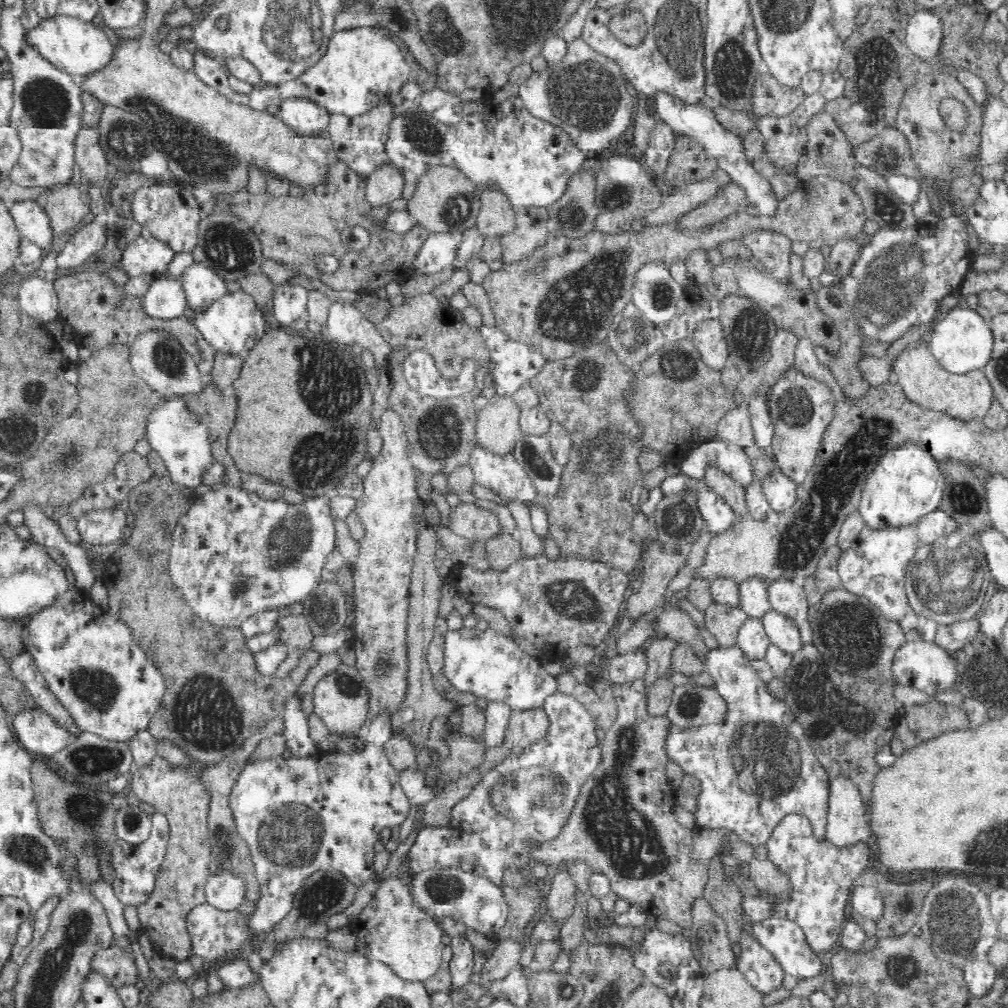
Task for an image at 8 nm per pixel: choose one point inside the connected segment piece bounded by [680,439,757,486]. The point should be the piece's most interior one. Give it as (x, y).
(731, 458)

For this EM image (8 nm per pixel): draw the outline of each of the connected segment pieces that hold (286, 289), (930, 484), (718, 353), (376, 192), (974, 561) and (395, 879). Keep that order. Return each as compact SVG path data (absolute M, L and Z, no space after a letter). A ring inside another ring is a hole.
M284 283L274 287L270 309L282 328L290 330L290 324L306 316L309 291L300 284Z
M905 444L879 458L867 476L858 512L865 525L872 529L914 526L926 514L939 508L944 485L944 477L935 458L918 445Z
M704 320L692 334L692 342L702 356L702 362L710 369L719 371L728 364L728 338L722 334L718 320Z
M386 164L375 171L373 176L366 181L364 191L366 205L374 208L374 206L389 204L402 197L403 188L404 178L401 170L392 164Z
M971 529L957 531L950 538L935 541L933 544L918 546L917 554L906 568L905 587L911 608L930 624L922 630L922 640L937 642L937 626L959 624L962 620L979 617L988 600L991 588L998 589L996 578L988 570L983 550L980 549L976 534Z
M394 874L382 881L378 889L374 892L371 900L360 912L358 922L353 926L353 934L356 936L355 952L360 956L383 962L389 966L398 978L408 982L428 981L436 974L442 966L442 950L445 946L442 941L443 931L441 925L434 918L421 912L418 906L415 906L407 877Z

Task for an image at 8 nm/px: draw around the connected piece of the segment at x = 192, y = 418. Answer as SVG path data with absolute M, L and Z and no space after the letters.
M182 396L161 400L146 419L144 437L151 450L158 452L164 461L171 482L194 489L199 486L201 476L208 465L214 462L208 440L207 428L197 421L196 415L186 405Z

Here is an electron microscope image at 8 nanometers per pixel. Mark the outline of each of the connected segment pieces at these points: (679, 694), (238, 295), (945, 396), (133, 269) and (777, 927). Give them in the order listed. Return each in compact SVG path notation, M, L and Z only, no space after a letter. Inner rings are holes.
M674 686L667 710L672 725L685 729L720 722L727 711L726 701L714 686Z
M242 289L227 292L205 310L198 311L195 324L210 346L217 351L238 356L244 356L269 331L264 309L251 294L247 294Z
M916 345L908 346L897 356L896 360L890 363L890 368L896 374L906 397L913 403L965 421L981 422L996 399L984 370L964 374L951 373L939 364L929 347L926 348L923 345L922 350L916 350Z
M145 233L128 244L122 264L130 276L147 273L157 276L166 271L174 255L164 241Z
M743 910L739 918L742 918L739 920L741 932L747 932L753 940L770 952L771 956L781 966L784 974L803 979L814 978L814 976L818 976L822 972L822 958L820 958L818 952L812 949L812 946L806 940L804 929L796 922L784 917L768 917L752 921Z

